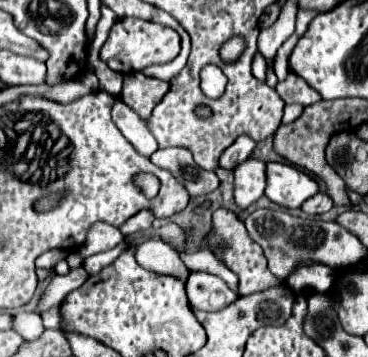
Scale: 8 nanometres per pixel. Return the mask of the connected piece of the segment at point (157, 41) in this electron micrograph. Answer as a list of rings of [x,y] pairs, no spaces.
[[[123,18],[117,20],[111,26],[109,38],[100,50],[100,58],[115,72],[121,74],[131,74],[131,72],[143,72],[145,68],[153,64],[167,64],[179,54],[179,34],[173,28],[147,22],[147,20],[137,20],[137,18]]]

